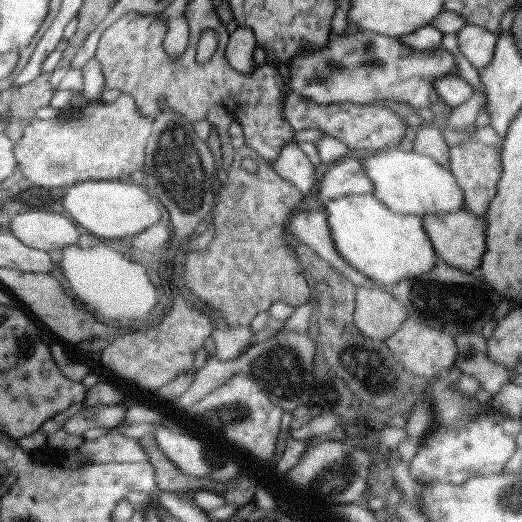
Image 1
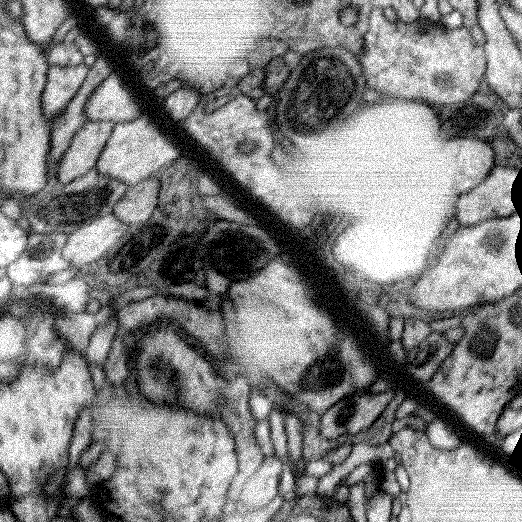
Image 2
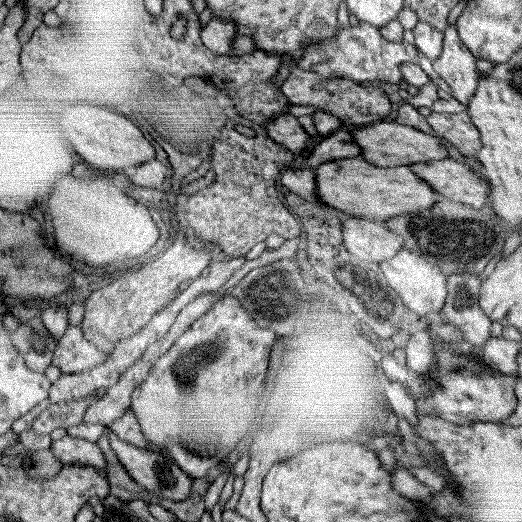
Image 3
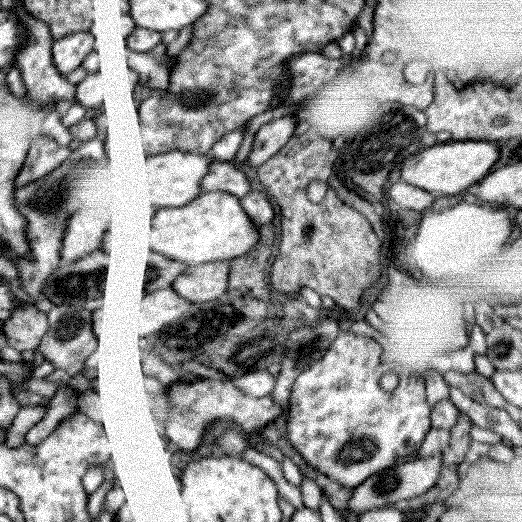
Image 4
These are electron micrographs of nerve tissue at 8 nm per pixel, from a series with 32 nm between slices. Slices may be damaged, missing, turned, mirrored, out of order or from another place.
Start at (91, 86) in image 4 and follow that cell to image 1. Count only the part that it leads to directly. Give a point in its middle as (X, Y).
(451, 90)

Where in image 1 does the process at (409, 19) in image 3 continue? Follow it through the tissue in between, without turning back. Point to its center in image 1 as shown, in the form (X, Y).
(447, 23)

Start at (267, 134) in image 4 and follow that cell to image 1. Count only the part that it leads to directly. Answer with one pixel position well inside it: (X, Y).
(290, 162)

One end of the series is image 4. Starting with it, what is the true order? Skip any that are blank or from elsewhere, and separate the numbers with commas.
4, 2, 3, 1

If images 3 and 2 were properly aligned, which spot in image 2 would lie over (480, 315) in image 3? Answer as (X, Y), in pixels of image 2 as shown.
(17, 262)

